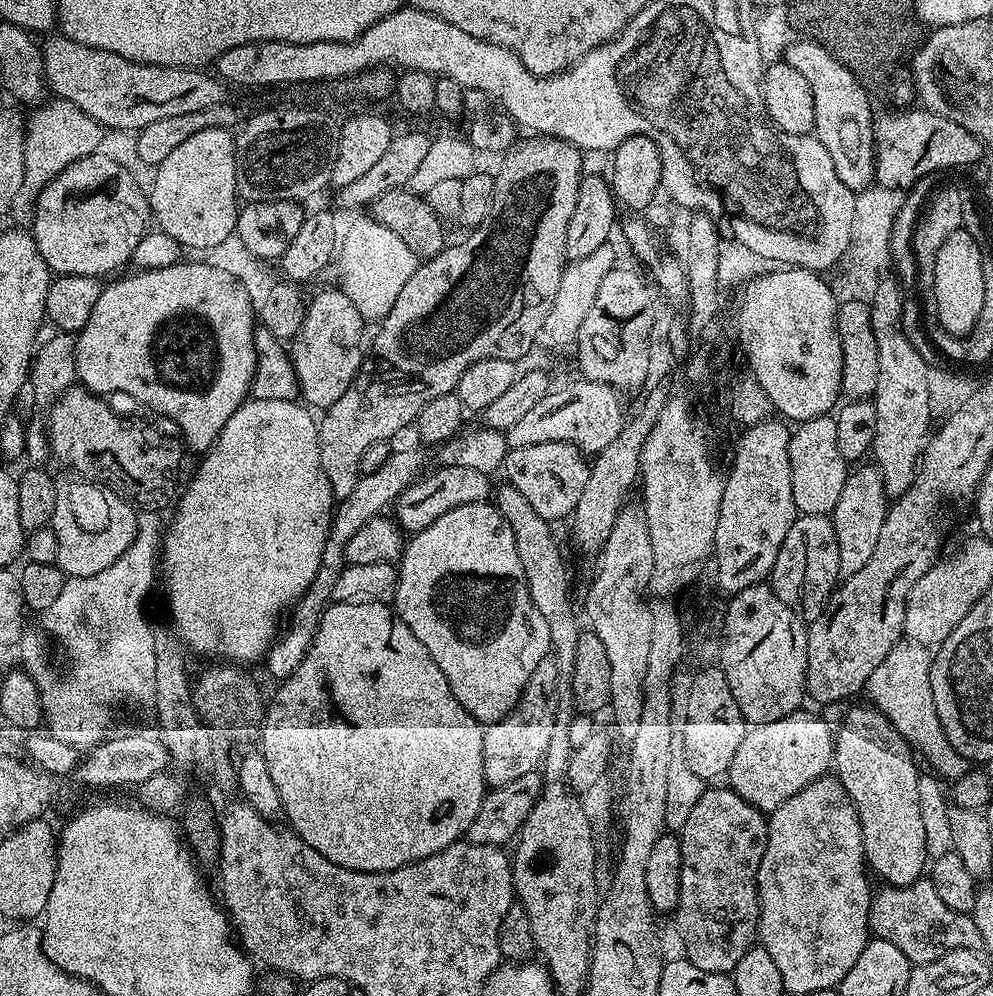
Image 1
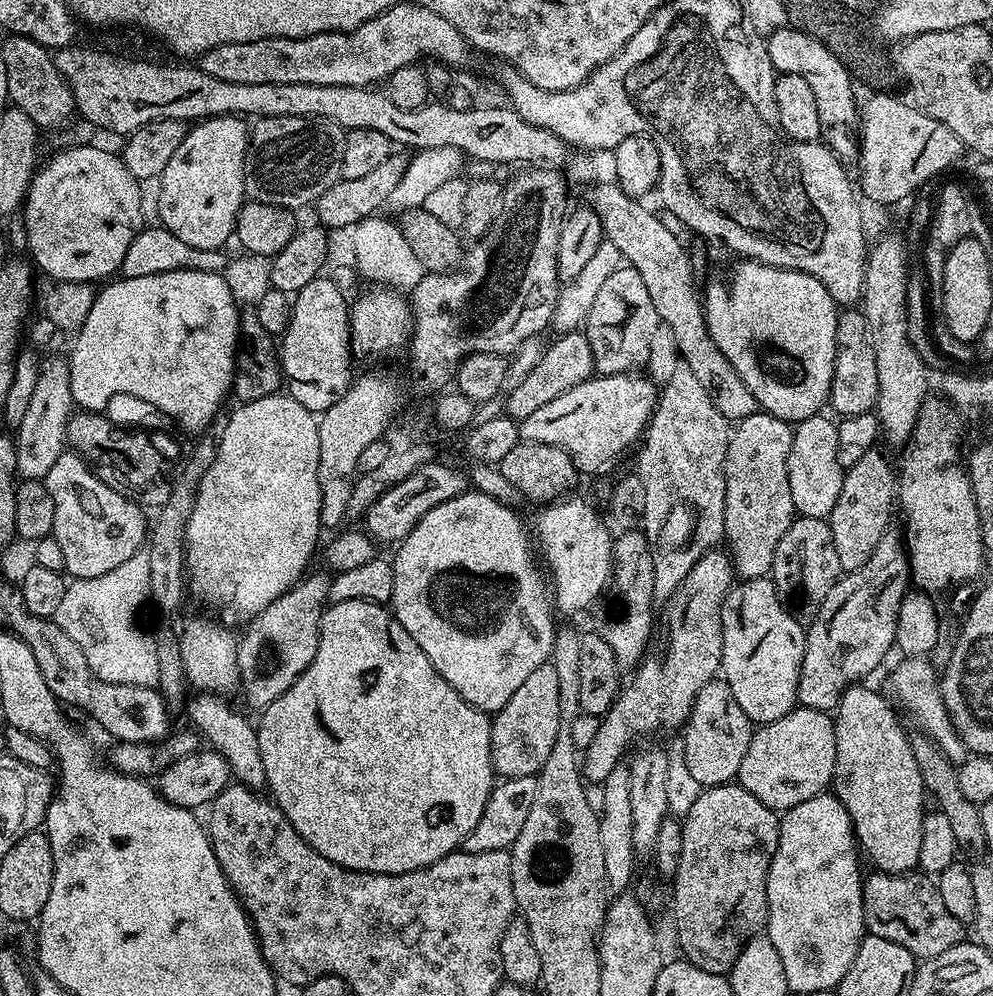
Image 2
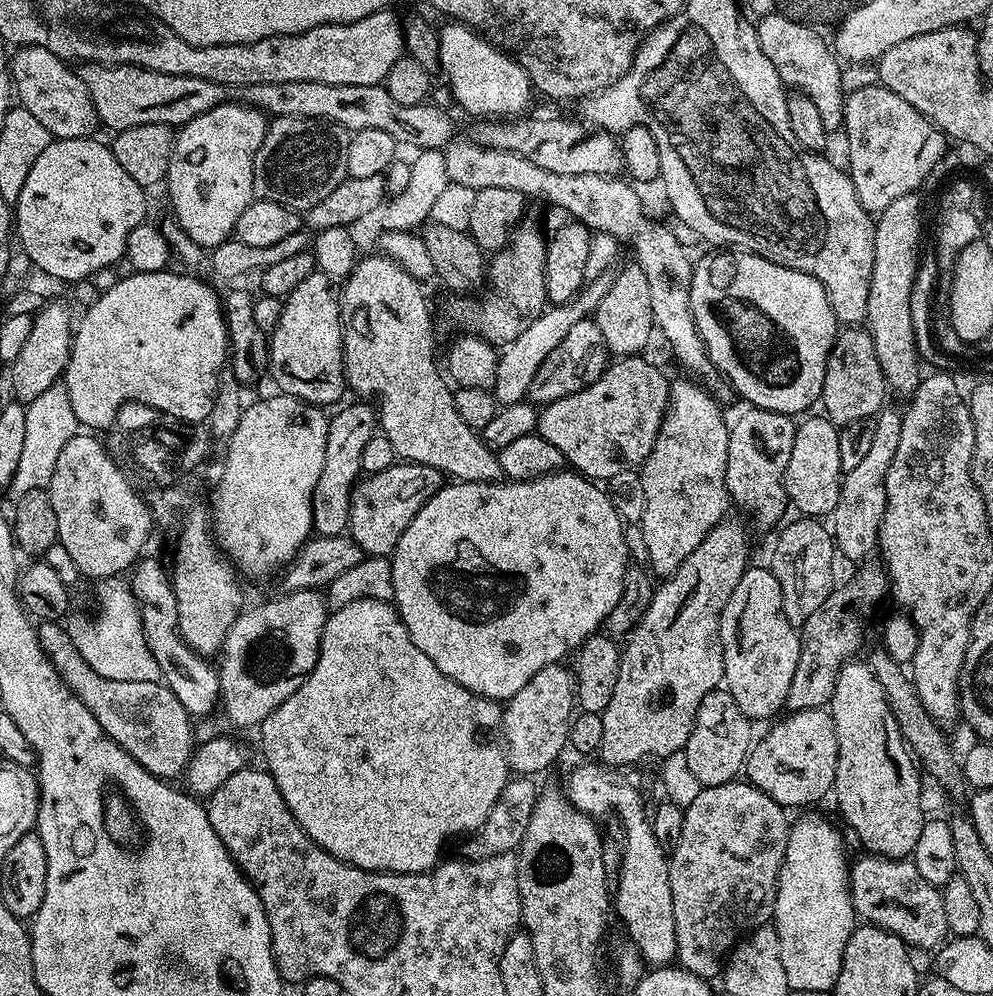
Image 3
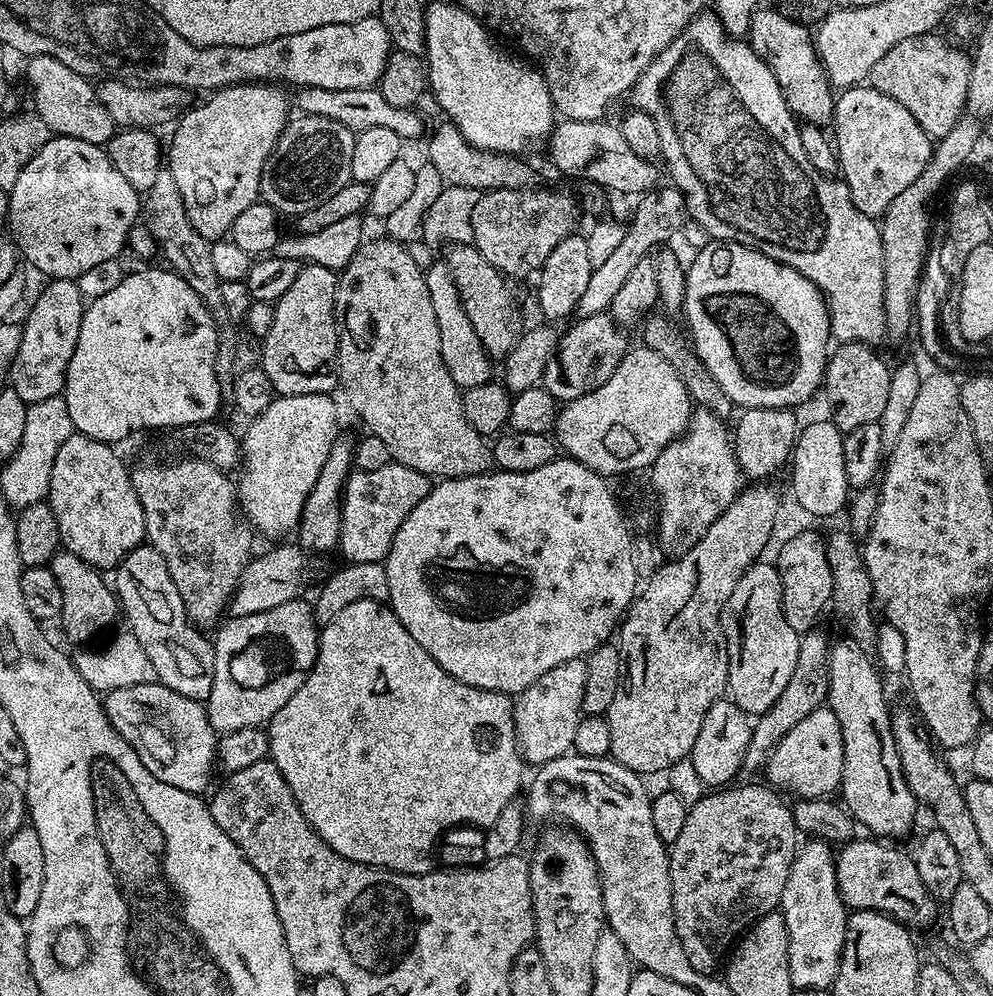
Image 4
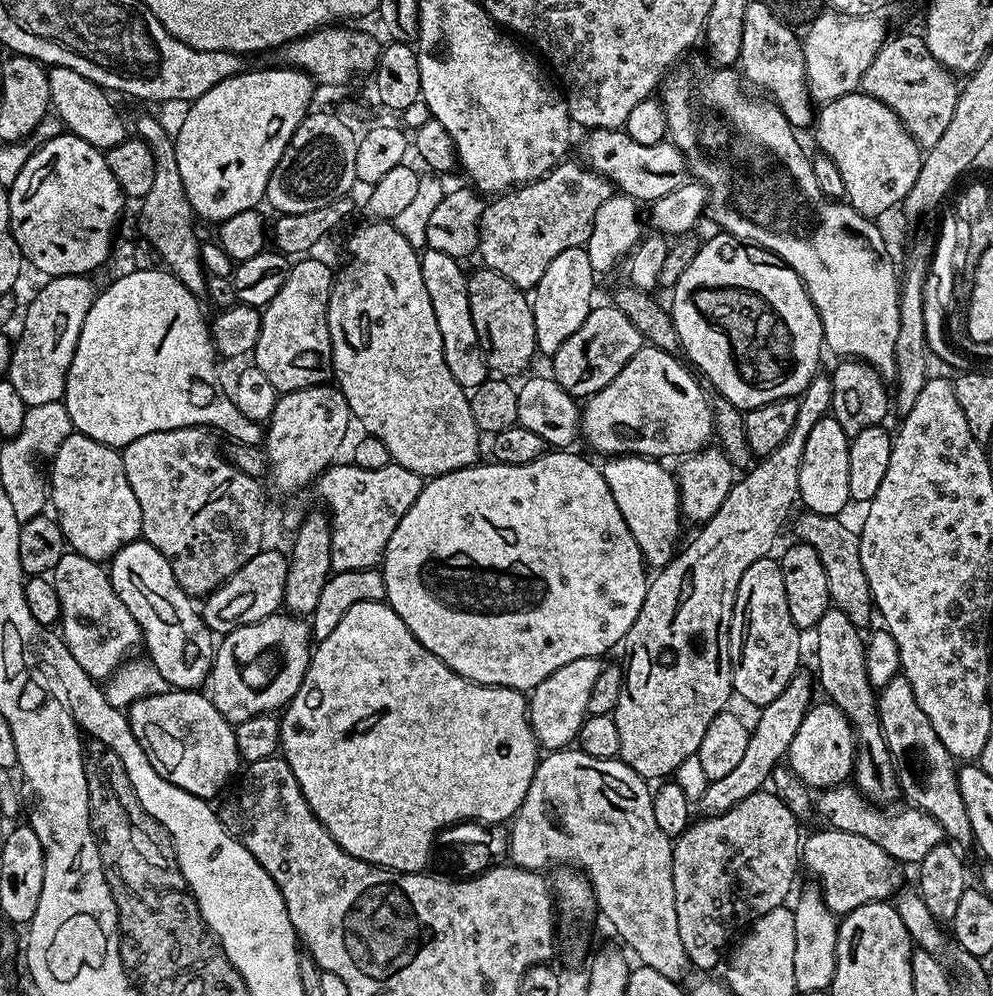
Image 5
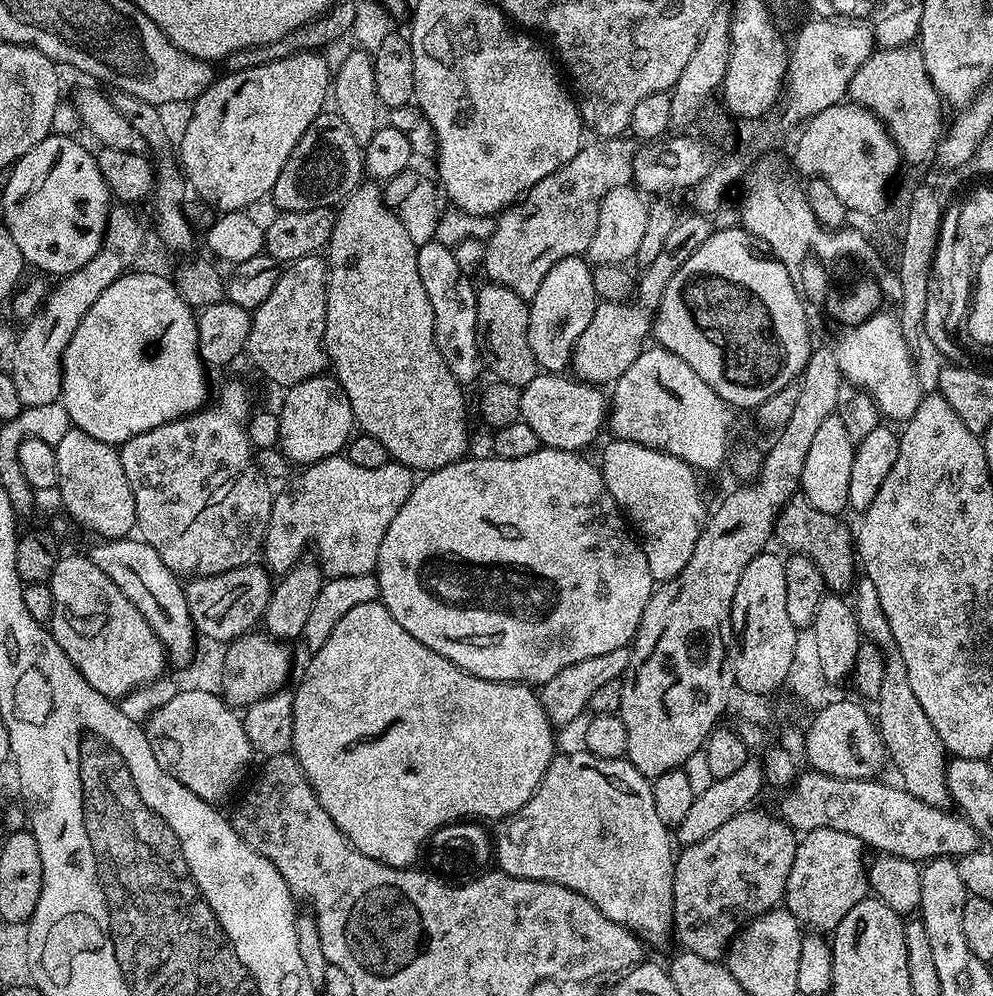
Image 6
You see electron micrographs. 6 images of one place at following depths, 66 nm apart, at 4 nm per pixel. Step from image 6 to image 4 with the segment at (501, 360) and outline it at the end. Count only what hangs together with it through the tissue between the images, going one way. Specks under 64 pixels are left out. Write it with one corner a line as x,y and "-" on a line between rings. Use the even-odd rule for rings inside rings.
454,244
442,256
443,263
448,265
448,272
454,278
454,286
458,286
460,304
466,310
466,318
470,318
470,326
474,326
474,334
482,342
489,357
504,358
520,340
520,312
512,301
512,292
508,289
509,281
476,249
475,244

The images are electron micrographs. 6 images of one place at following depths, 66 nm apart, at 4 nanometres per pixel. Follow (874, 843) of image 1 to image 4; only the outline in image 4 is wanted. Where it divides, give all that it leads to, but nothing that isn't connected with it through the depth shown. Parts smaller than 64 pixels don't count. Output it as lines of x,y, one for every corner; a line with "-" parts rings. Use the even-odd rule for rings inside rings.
849,638
829,647
826,704
842,726
844,751
838,796
861,829
869,828
876,838
892,838
888,836
904,836
911,830
918,801
902,774
902,758
898,758
898,746
894,746
892,712
879,675
874,660
862,654

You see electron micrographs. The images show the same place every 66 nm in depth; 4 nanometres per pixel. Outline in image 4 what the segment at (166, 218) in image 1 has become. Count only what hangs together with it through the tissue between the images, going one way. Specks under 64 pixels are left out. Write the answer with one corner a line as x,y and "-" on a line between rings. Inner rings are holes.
232,84
211,93
205,104
197,103
175,121
171,129
172,145
166,148
166,167
174,176
190,225
207,242
227,237
234,218
238,218
246,206
257,203
262,166
290,119
290,96
284,92
287,91
283,87
274,84

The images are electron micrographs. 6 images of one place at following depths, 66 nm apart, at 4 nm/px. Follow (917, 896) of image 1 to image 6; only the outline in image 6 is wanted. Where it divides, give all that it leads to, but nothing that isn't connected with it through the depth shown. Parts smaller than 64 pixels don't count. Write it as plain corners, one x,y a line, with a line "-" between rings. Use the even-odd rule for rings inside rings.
819,828
813,832
803,833
799,837
796,853
794,854
794,866
790,866
790,878
786,882
786,890
784,891
783,903
786,905
788,912
794,914
794,918
799,920
801,925
810,927
812,930
819,930
821,933
831,933
838,926
838,922
842,922
842,918
846,918
846,914
850,910
854,910
854,906
858,906
858,902
866,899
866,893
869,891
868,882
866,879
866,856
864,860
864,852
866,853
866,846
858,838
854,838
854,834
846,834
842,830
830,830
829,828

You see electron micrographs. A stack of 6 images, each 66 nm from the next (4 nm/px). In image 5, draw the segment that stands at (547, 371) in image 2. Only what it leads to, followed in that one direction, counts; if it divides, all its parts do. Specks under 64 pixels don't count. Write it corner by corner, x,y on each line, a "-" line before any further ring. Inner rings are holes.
596,306
586,322
582,322
582,326
578,326
578,330
574,330
574,334
570,334
570,338
566,338
566,342
562,342
550,357
550,375
571,396
587,398
614,382
618,370
622,370
622,366
626,366
626,362
630,362
630,358
634,358
645,344
644,336
622,310
613,306

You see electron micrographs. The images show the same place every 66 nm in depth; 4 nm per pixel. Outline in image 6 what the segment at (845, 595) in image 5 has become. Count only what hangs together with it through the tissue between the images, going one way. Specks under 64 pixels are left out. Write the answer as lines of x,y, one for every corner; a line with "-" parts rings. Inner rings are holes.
797,494
784,503
784,509
776,518
775,539
781,540
789,553
810,558
819,568
825,587
834,594
849,591
856,580
858,558
855,554
855,539
852,530
837,515
826,514
811,506
808,499

